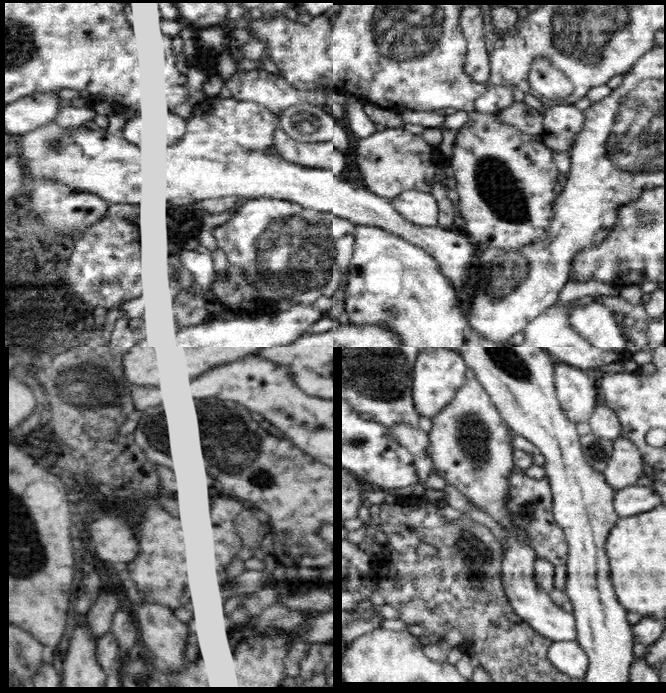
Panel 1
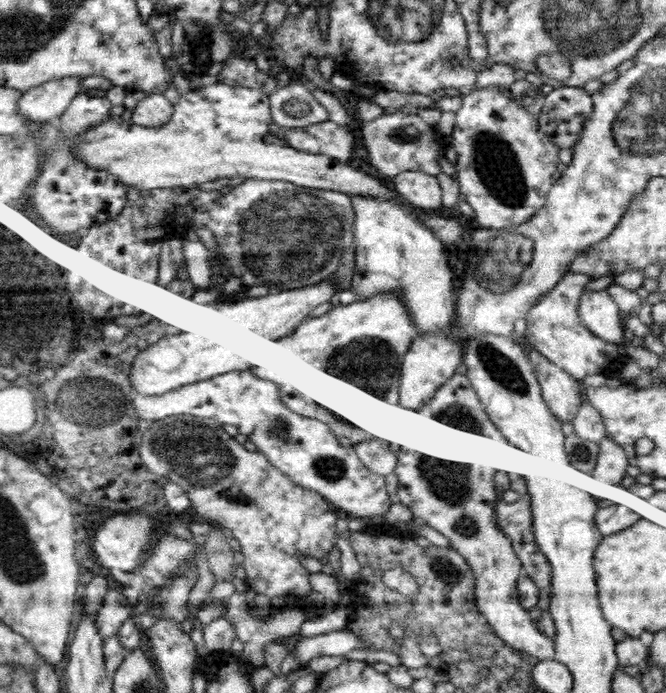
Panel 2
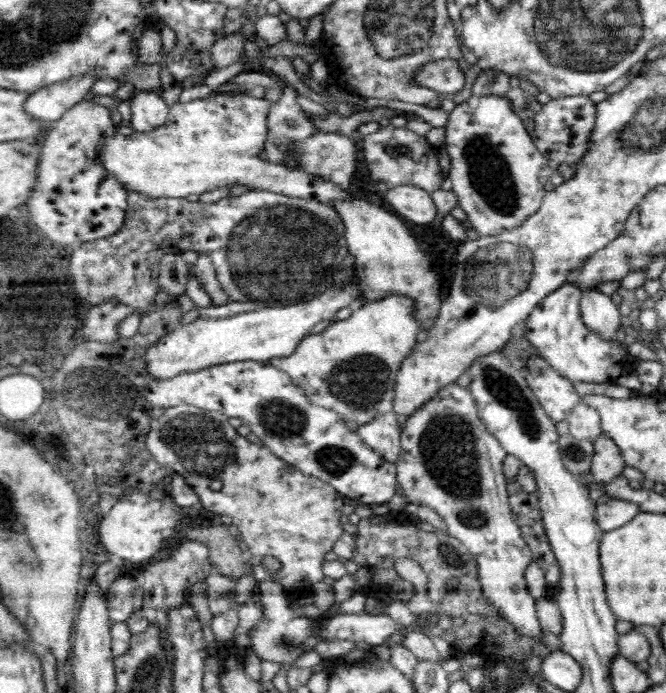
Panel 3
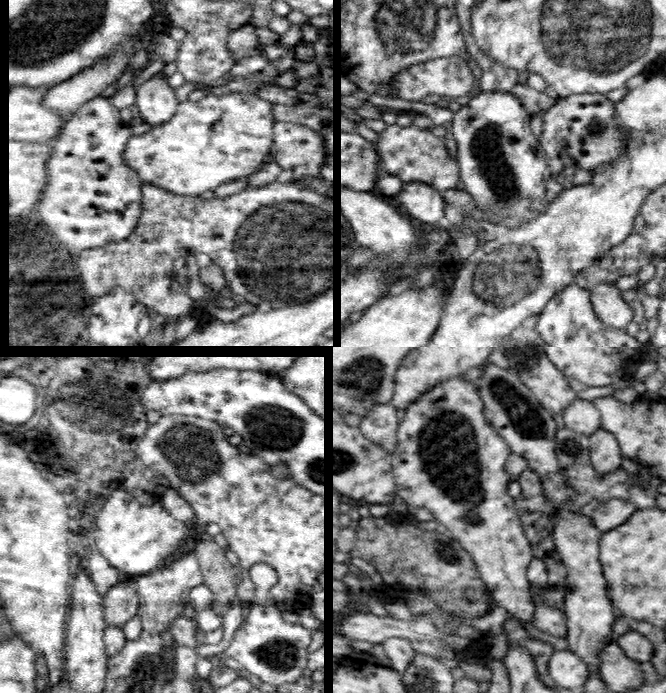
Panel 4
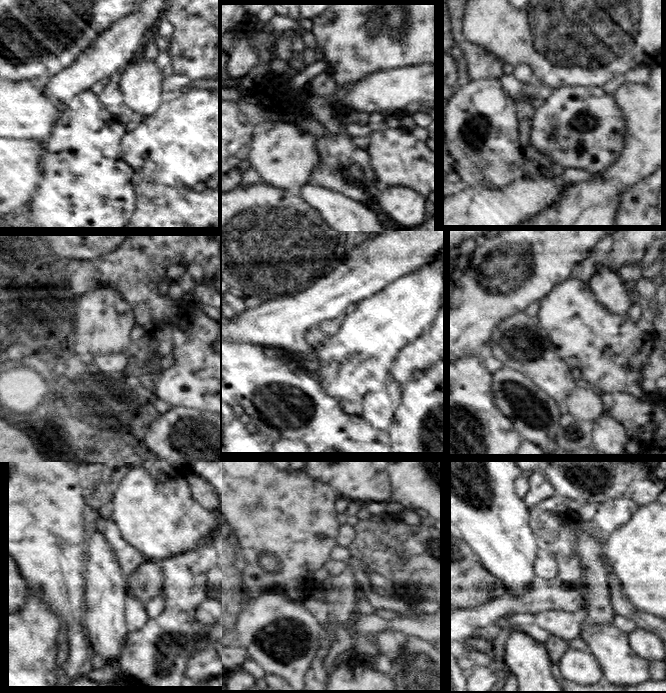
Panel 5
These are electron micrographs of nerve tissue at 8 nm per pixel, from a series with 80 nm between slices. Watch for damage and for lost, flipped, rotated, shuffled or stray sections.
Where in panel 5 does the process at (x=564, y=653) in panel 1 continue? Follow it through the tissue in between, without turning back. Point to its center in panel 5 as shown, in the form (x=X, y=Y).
(x=576, y=665)

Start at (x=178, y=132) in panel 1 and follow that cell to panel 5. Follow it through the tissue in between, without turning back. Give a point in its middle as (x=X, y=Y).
(x=141, y=84)

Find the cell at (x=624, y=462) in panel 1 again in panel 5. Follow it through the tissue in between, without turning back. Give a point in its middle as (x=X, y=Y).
(x=609, y=436)

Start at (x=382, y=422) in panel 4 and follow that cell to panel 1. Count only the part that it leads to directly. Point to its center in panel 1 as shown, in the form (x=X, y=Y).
(x=417, y=441)

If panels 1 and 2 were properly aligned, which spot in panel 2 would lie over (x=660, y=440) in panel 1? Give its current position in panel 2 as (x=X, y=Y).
(x=647, y=449)

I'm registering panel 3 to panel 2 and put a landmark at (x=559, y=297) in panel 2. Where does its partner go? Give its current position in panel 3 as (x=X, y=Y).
(x=555, y=305)

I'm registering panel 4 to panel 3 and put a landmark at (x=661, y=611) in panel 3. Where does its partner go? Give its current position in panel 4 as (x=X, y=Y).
(x=661, y=610)

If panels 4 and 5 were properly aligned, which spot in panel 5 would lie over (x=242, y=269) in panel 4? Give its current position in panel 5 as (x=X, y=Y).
(x=232, y=260)

